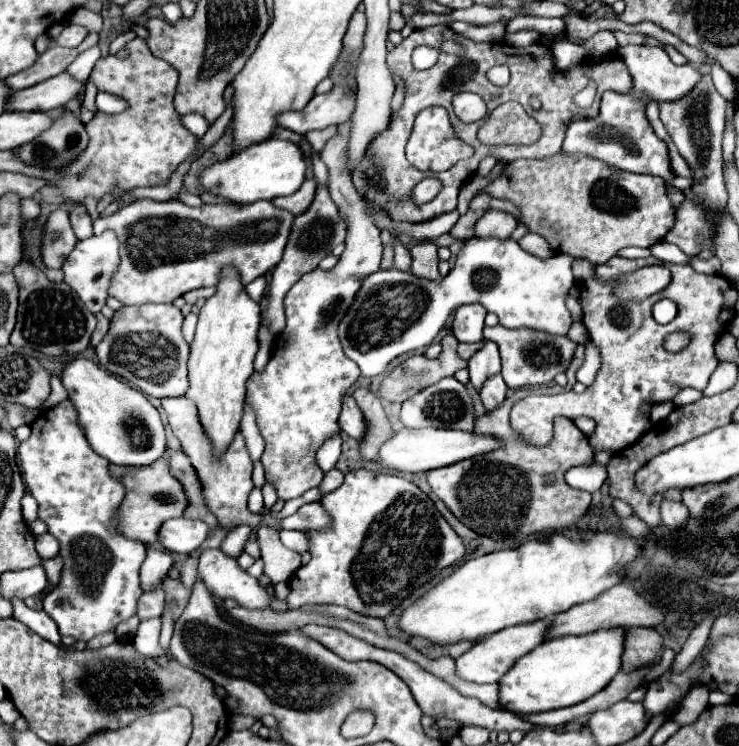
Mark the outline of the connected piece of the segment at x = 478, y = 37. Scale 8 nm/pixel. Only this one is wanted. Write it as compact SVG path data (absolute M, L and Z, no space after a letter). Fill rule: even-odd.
M456 21L451 24L451 28L457 34L461 34L473 42L499 42L499 40L503 40L503 34L505 34L503 22L495 22L495 24L487 24L487 26L473 26L467 22Z

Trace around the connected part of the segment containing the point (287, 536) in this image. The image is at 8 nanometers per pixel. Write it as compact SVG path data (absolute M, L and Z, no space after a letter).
M281 530L279 536L281 536L281 542L283 542L287 548L291 548L291 550L295 550L295 552L299 552L299 554L309 552L309 542L307 542L309 538L307 538L307 534L303 534L303 532L299 532L299 530Z

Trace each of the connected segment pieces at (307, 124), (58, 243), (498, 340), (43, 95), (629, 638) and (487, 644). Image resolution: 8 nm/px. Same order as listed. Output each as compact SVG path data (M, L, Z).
M333 86L327 94L315 94L303 110L289 110L277 114L277 124L297 134L309 130L321 130L331 124L341 124L353 114L355 96L349 96L343 88Z
M59 208L47 216L43 226L43 244L41 244L41 260L47 268L59 270L63 260L75 248L77 238L73 234L69 214Z
M503 326L483 328L483 338L491 340L499 346L501 362L503 362L503 380L507 388L521 388L521 386L535 386L535 384L549 384L557 374L565 372L573 360L575 344L565 336L539 336L537 332L527 330L511 330Z
M59 74L45 82L39 82L31 88L11 92L7 100L7 110L41 110L49 112L55 108L63 108L73 96L81 92L85 82L71 80L71 76Z
M629 626L623 630L625 630L625 644L623 644L621 666L625 672L631 672L631 668L639 668L659 658L661 636L653 628Z
M537 620L535 624L525 624L525 626L515 626L515 628L505 628L501 632L495 632L487 638L481 638L471 650L467 650L463 656L455 660L455 674L461 680L475 682L475 684L491 684L499 682L499 678L513 666L513 662L521 656L525 656L529 650L539 646L545 640L547 634L547 622Z

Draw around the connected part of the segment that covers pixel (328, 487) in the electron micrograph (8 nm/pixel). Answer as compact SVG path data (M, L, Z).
M333 468L333 470L329 470L329 472L325 474L325 478L323 478L321 484L319 484L319 490L321 490L323 496L325 496L327 492L331 492L331 490L335 490L335 488L341 486L341 484L339 484L339 476L343 476L343 472L339 472L337 468Z

